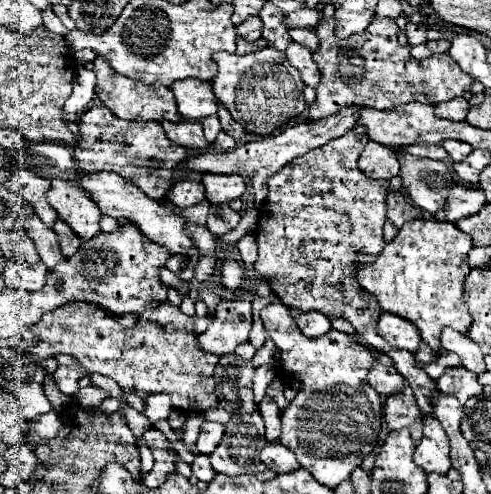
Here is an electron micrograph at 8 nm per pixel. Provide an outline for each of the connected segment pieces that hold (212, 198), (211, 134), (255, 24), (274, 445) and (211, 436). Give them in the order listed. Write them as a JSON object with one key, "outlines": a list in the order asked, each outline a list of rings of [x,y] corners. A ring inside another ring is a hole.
{"outlines":[[[[205,174],[203,176],[205,196],[213,204],[227,204],[235,198],[241,198],[247,184],[239,174]]],[[[207,116],[207,120],[203,120],[203,130],[205,130],[205,138],[209,144],[215,144],[217,134],[221,132],[221,124],[217,116]]],[[[249,16],[243,24],[237,26],[237,34],[247,38],[249,42],[255,42],[261,38],[261,32],[263,32],[263,22],[259,16]]],[[[279,440],[275,442],[267,442],[265,448],[261,450],[261,462],[267,464],[271,470],[275,470],[277,474],[283,472],[293,472],[295,468],[299,468],[299,462],[295,458],[295,452],[289,450],[285,444],[281,444]]],[[[203,422],[201,434],[197,438],[197,450],[201,454],[211,454],[225,436],[225,426],[219,422]]]]}

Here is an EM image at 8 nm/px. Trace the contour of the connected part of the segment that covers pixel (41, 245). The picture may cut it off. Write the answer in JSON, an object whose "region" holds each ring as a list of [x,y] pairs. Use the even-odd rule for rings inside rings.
{"region":[[[37,216],[29,218],[27,222],[23,222],[23,228],[27,230],[27,236],[35,242],[37,246],[37,252],[41,256],[41,262],[53,270],[59,262],[63,262],[63,254],[61,254],[61,248],[59,248],[59,240],[53,232],[53,228],[45,226]]]}

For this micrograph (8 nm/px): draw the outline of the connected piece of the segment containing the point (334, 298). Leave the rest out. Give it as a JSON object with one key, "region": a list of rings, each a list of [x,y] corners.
{"region":[[[355,126],[341,138],[291,160],[269,178],[269,194],[259,206],[255,230],[259,256],[253,268],[289,308],[319,310],[327,318],[349,320],[369,348],[387,354],[395,362],[397,372],[411,384],[421,412],[431,414],[431,388],[437,388],[435,382],[415,364],[413,352],[391,348],[377,334],[379,302],[359,286],[355,276],[357,252],[381,252],[385,244],[383,222],[389,180],[371,180],[359,170],[357,158],[367,142],[367,130]]]}

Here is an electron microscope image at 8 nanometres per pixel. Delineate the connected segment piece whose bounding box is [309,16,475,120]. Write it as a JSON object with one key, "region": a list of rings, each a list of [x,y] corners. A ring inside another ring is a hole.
{"region":[[[375,16],[365,32],[353,34],[349,38],[335,36],[333,20],[321,20],[319,26],[315,28],[315,34],[319,36],[321,46],[313,54],[313,58],[315,62],[321,62],[323,68],[321,68],[321,82],[315,88],[317,100],[313,106],[309,106],[311,120],[337,114],[339,110],[349,108],[349,104],[371,106],[377,110],[393,110],[409,102],[423,102],[435,106],[443,100],[447,102],[455,96],[463,96],[463,92],[467,92],[475,82],[455,62],[451,66],[449,54],[431,54],[425,60],[413,58],[409,46],[403,46],[397,40],[399,26],[393,18]]]}

